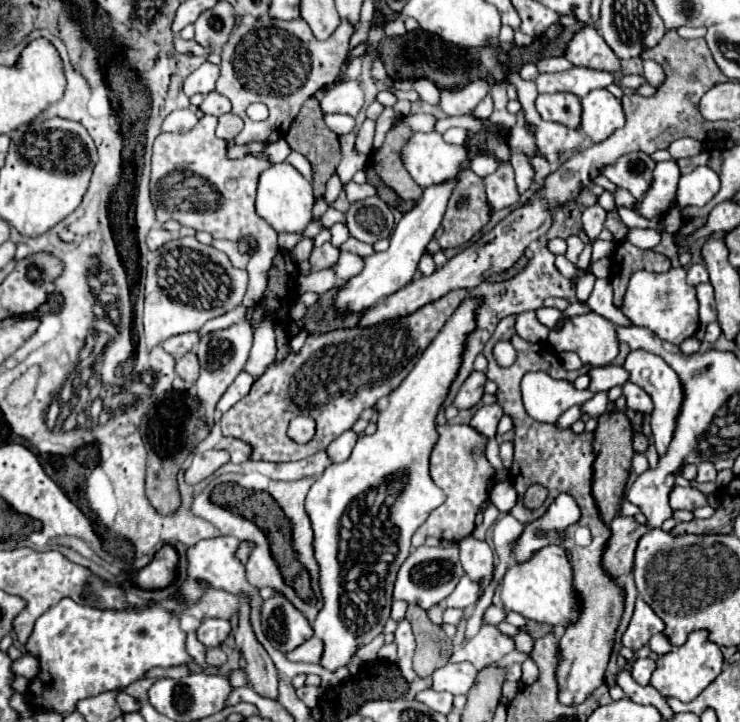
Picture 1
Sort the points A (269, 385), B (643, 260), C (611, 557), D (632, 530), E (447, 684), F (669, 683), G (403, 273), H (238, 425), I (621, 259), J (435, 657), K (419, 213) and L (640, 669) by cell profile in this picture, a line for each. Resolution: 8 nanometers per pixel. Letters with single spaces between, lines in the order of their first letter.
A H
B I
C D
E
F
G K
J
L

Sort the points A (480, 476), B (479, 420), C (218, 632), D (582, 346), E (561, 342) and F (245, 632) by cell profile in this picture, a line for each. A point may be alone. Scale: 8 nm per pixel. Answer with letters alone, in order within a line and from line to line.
A
B
C
D E
F

